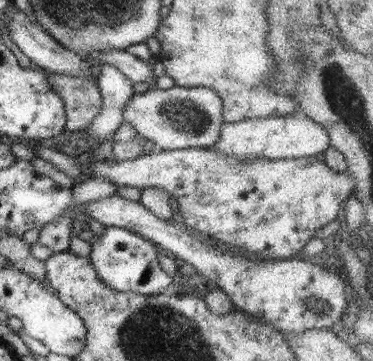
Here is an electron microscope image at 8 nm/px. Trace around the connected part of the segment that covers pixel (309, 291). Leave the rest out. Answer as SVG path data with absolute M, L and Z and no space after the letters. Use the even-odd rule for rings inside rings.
M118 195L89 202L81 213L106 227L115 226L134 231L154 245L158 244L166 252L172 252L178 261L187 265L188 271L196 272L201 278L210 279L217 287L222 288L237 308L250 315L265 318L268 324L280 330L282 334L292 331L301 335L302 331L312 327L328 329L344 316L346 308L344 278L340 278L331 270L326 271L307 257L272 261L249 260L242 256L234 258L192 238L182 225L154 216L139 201L131 201ZM312 298L324 300L330 306L326 314L316 314L308 309L306 302Z

